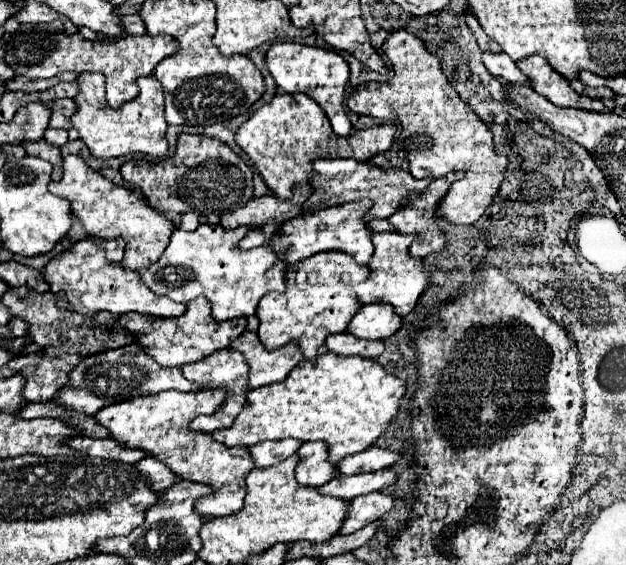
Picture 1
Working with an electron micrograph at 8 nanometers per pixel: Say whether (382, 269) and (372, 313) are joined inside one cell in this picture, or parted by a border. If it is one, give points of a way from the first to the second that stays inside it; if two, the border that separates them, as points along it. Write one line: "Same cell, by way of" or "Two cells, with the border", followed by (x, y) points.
Two cells, with the border (362, 305), (375, 302), (386, 302), (387, 304), (391, 304), (391, 306), (393, 306), (394, 308), (394, 311), (398, 313), (400, 317), (402, 317)

